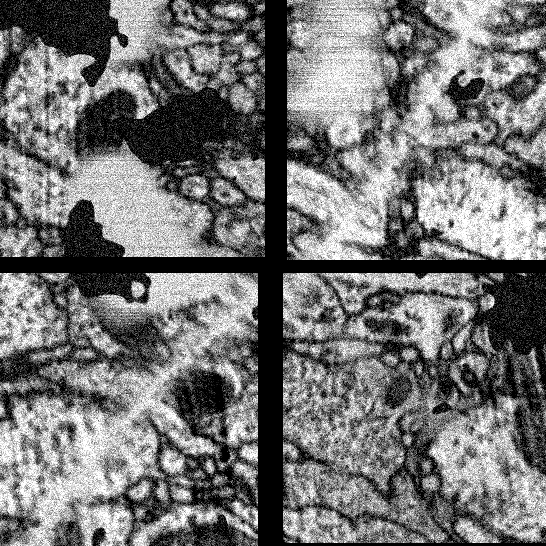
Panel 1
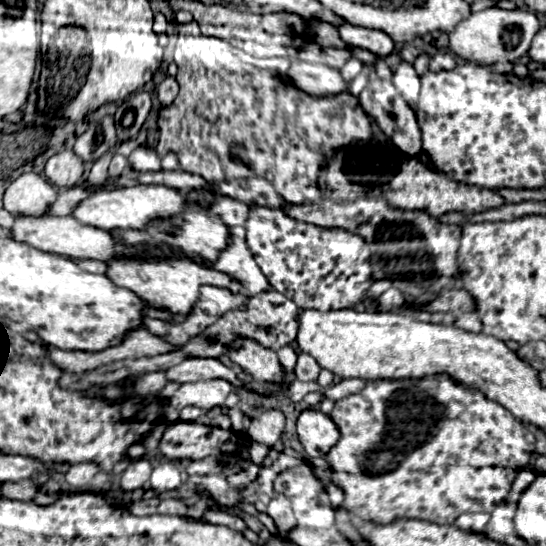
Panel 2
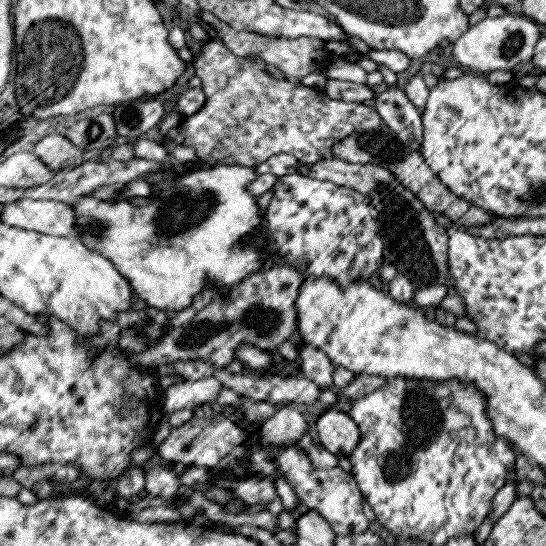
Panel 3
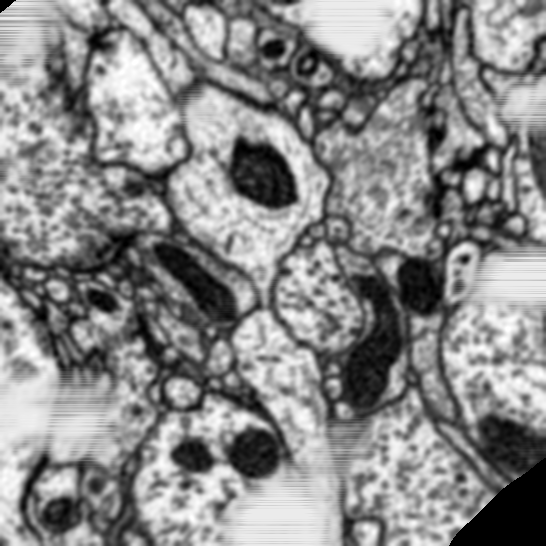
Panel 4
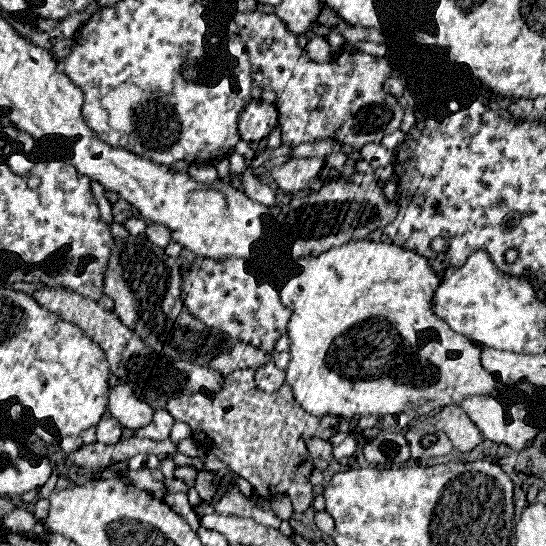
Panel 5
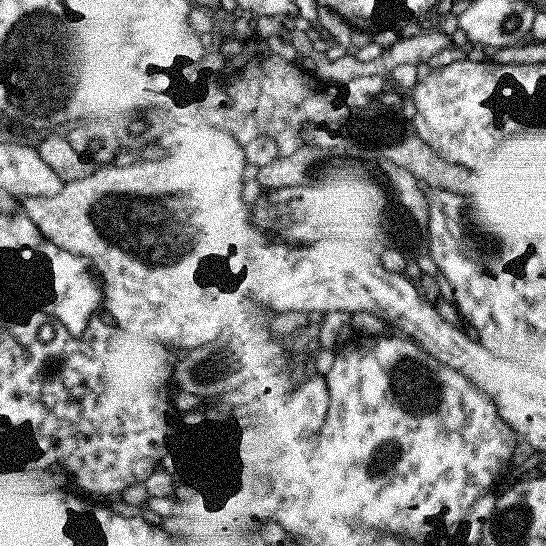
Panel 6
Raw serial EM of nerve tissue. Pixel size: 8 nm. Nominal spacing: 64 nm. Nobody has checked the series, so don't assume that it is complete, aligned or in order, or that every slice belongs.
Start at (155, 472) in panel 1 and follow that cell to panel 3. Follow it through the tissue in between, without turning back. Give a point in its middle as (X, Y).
(513, 156)

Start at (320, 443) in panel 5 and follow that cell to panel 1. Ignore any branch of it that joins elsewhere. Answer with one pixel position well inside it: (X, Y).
(411, 421)

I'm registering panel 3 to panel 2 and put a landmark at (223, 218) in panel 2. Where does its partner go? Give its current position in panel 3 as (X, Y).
(245, 196)

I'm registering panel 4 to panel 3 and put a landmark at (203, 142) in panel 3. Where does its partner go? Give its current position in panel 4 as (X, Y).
(324, 146)

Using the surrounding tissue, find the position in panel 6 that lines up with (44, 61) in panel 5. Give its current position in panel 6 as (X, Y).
(538, 440)

